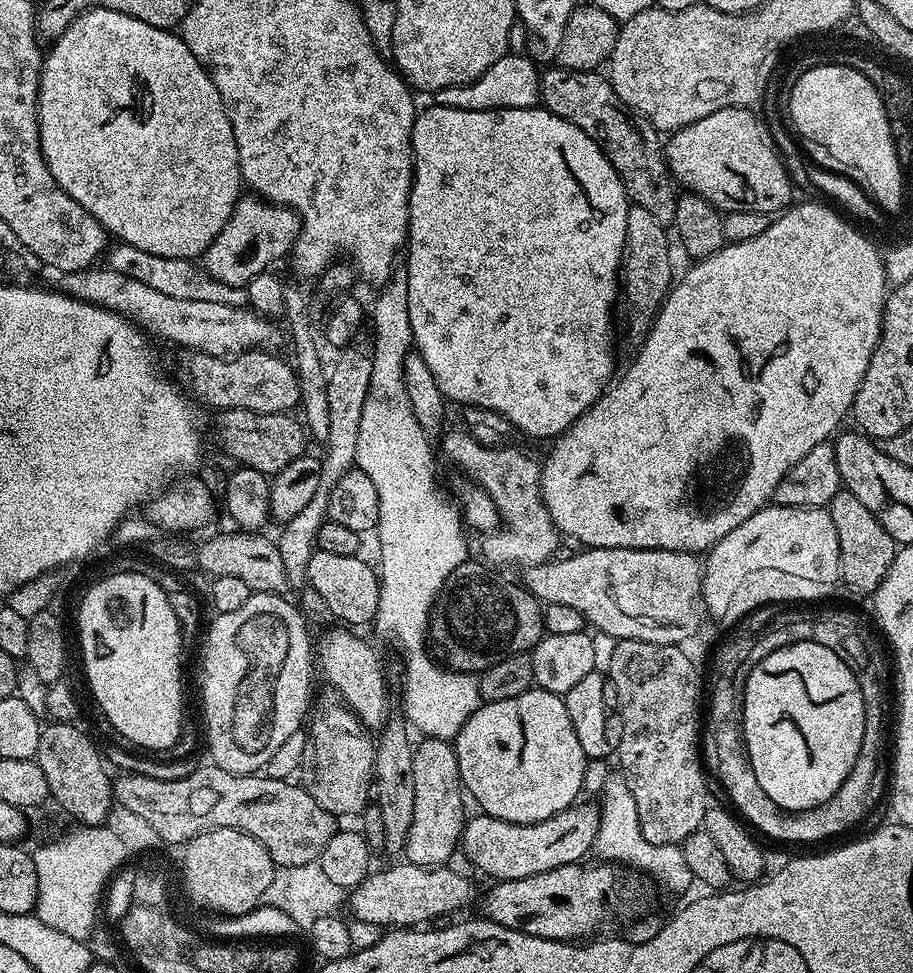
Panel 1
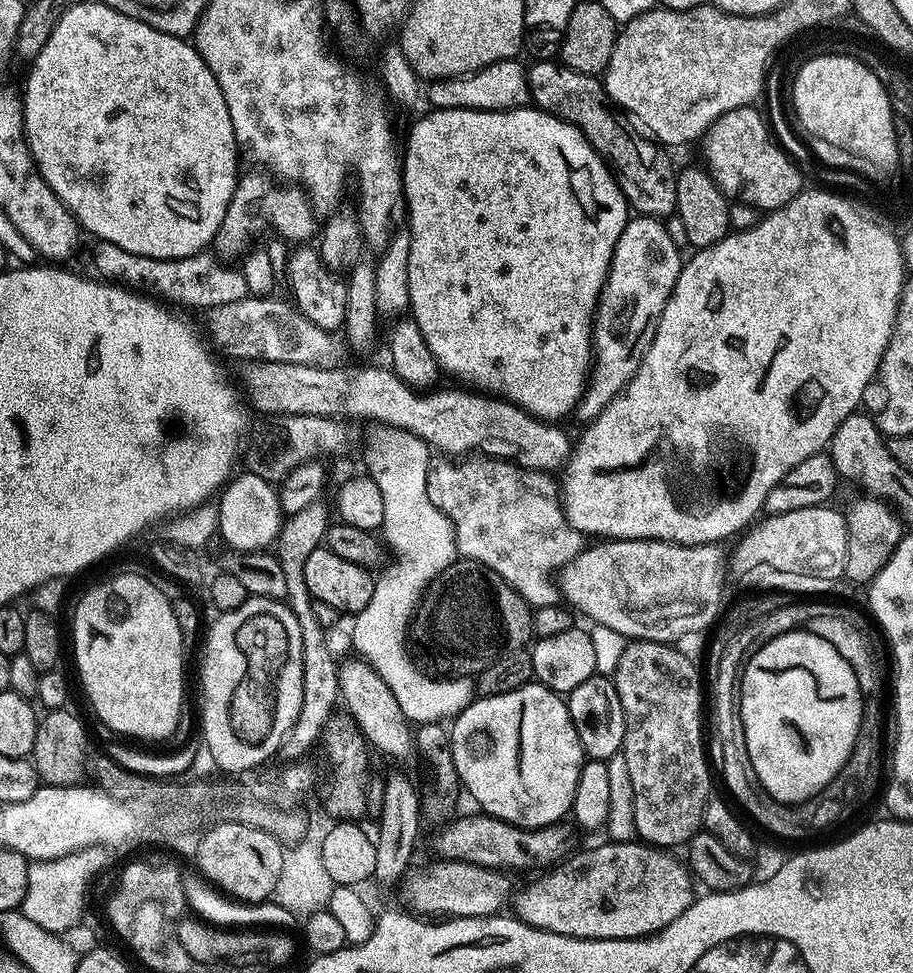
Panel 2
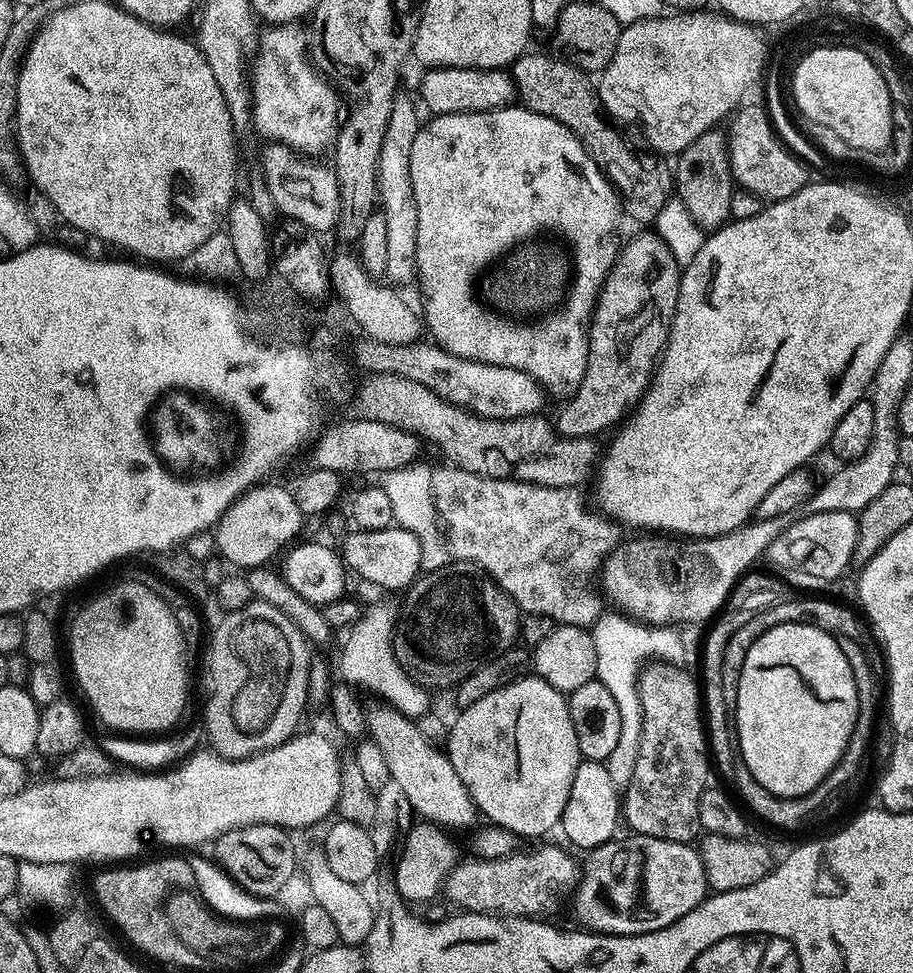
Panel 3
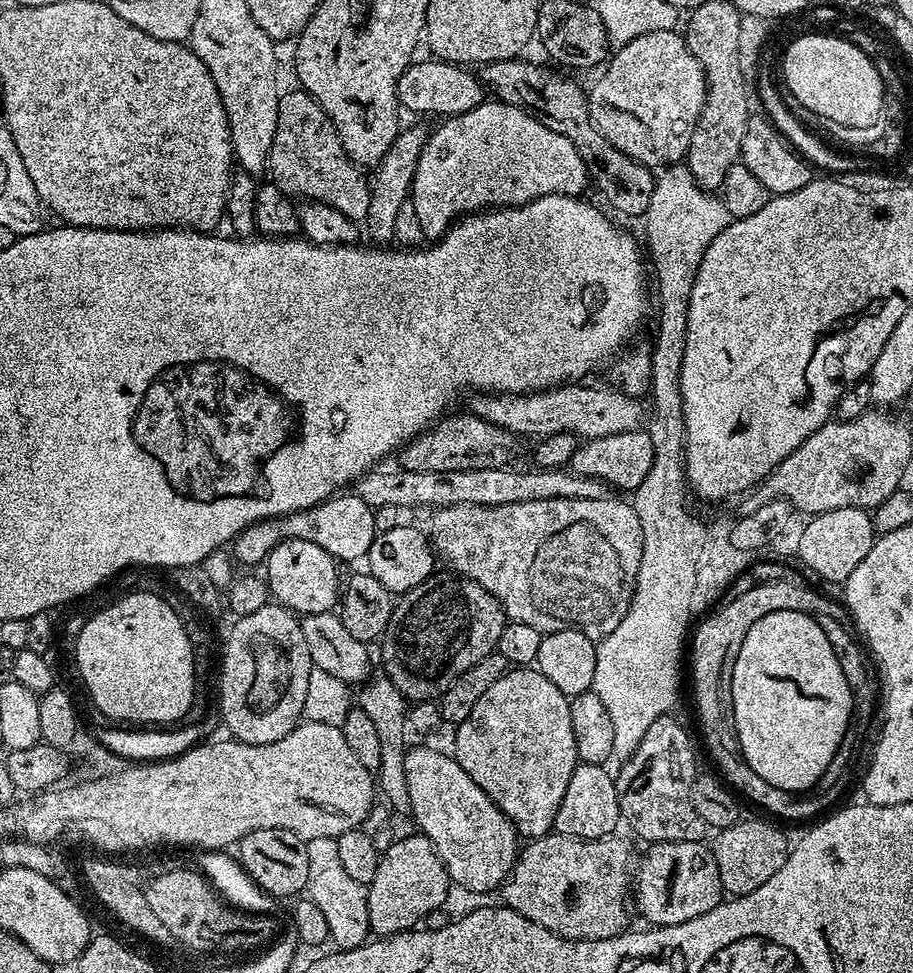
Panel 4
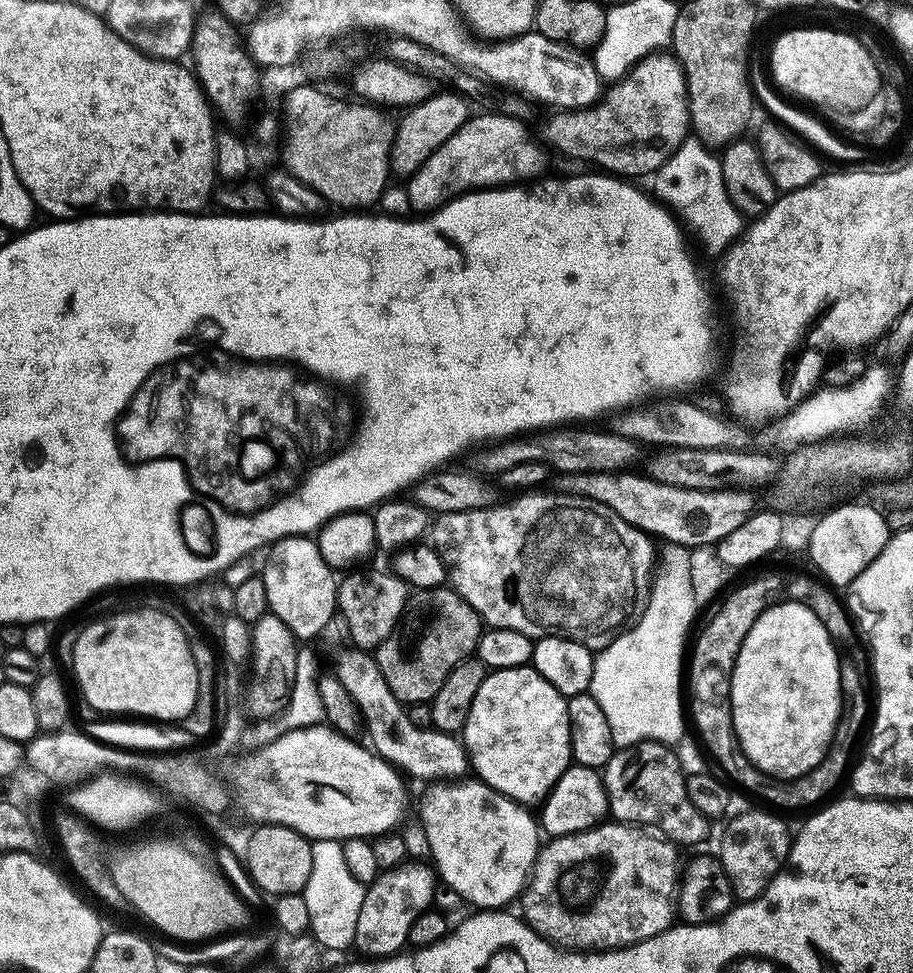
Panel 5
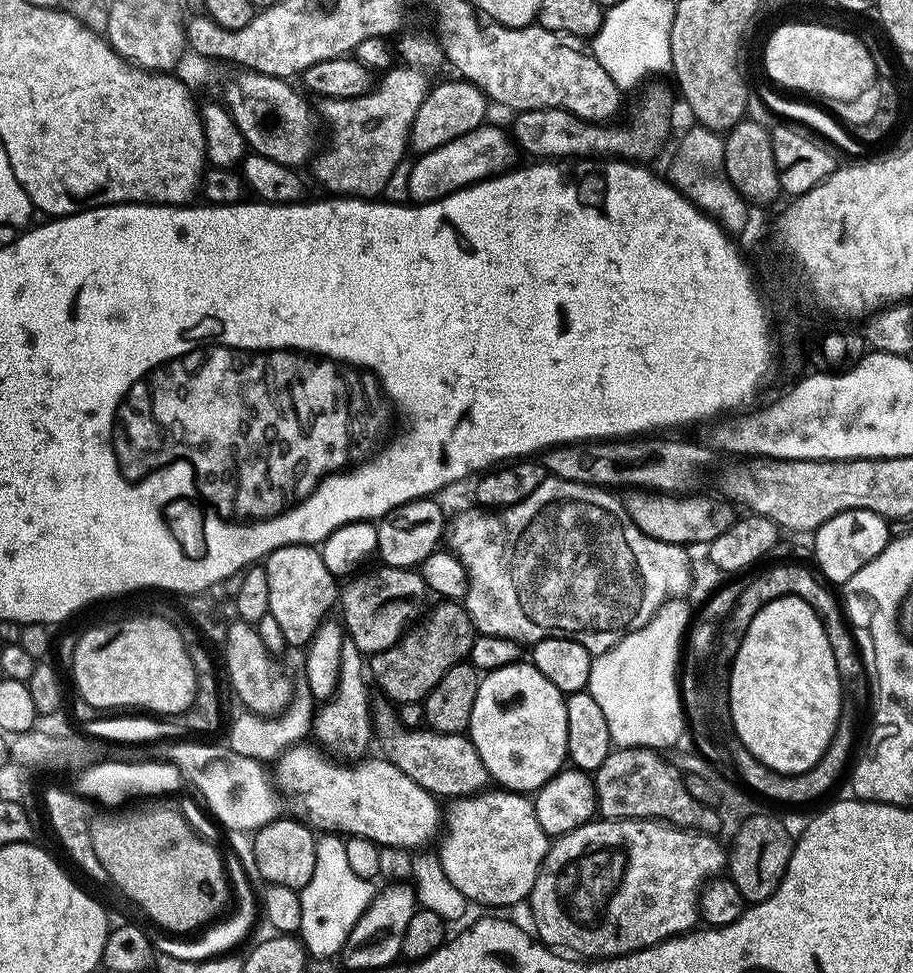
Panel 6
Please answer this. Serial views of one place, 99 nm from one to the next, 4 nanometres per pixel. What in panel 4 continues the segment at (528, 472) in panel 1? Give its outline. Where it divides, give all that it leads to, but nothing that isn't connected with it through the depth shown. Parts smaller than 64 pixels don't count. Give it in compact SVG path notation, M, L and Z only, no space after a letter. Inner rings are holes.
M627 499L539 500L514 502L508 506L446 506L431 513L430 543L435 555L445 560L457 576L478 582L504 607L504 615L514 622L526 622L534 630L557 632L576 628L597 642L604 640L626 618L636 592L638 566L642 562L642 526ZM588 536L592 564L560 564L560 552L576 552L580 540Z

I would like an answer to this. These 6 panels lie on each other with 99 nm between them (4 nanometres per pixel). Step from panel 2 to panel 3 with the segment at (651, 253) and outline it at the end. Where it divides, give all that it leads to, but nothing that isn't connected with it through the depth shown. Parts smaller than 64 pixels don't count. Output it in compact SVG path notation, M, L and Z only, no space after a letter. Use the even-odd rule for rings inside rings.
M654 232L649 234L638 235L630 244L621 249L618 256L618 261L612 265L612 269L608 274L608 278L604 280L604 284L600 290L599 298L596 302L596 308L592 313L592 318L589 321L588 332L588 354L586 364L586 374L582 378L572 396L567 401L568 406L564 407L557 420L554 420L554 427L558 434L564 437L586 437L598 436L602 430L610 427L616 423L620 418L621 420L631 411L632 407L638 404L651 385L651 379L655 368L657 367L659 358L663 353L663 348L668 343L669 330L672 328L673 314L677 308L678 290L680 289L680 274L681 269L677 264L675 258L672 257L670 250L667 249L664 242Z

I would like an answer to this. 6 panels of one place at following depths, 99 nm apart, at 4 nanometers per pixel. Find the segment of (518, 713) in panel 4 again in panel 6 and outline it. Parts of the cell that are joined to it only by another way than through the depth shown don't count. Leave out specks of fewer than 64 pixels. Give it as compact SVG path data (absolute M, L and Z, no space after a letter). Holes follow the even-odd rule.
M517 662L487 673L478 686L478 698L474 698L474 710L470 714L470 726L466 733L478 750L478 758L486 766L489 777L496 780L501 789L521 794L535 794L550 778L565 767L568 760L566 742L566 696L530 662Z

